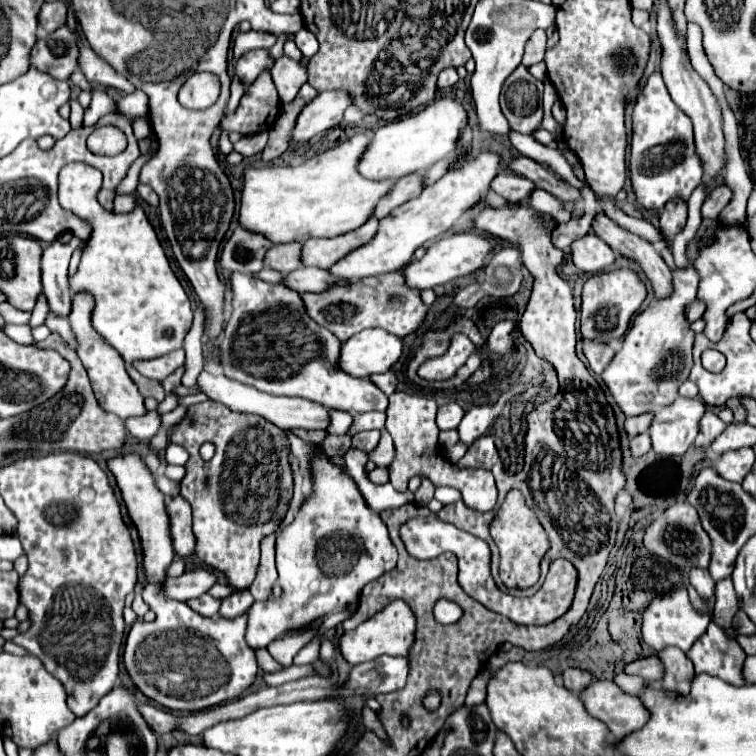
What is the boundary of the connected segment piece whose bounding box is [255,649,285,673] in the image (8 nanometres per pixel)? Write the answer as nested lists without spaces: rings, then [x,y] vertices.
[[[255,649],[255,653],[257,653],[259,667],[261,667],[263,671],[267,671],[267,673],[277,673],[277,671],[285,669],[281,663],[277,663],[277,661],[269,655],[269,651],[267,651],[267,649]]]

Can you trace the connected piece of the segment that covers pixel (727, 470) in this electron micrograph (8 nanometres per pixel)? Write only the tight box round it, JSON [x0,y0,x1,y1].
[713,449,755,483]

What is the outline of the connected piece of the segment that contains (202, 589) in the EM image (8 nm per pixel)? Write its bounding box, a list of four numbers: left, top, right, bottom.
[163,569,219,601]

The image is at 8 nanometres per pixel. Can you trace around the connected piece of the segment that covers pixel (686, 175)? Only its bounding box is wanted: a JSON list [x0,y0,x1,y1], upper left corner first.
[629,71,703,209]

